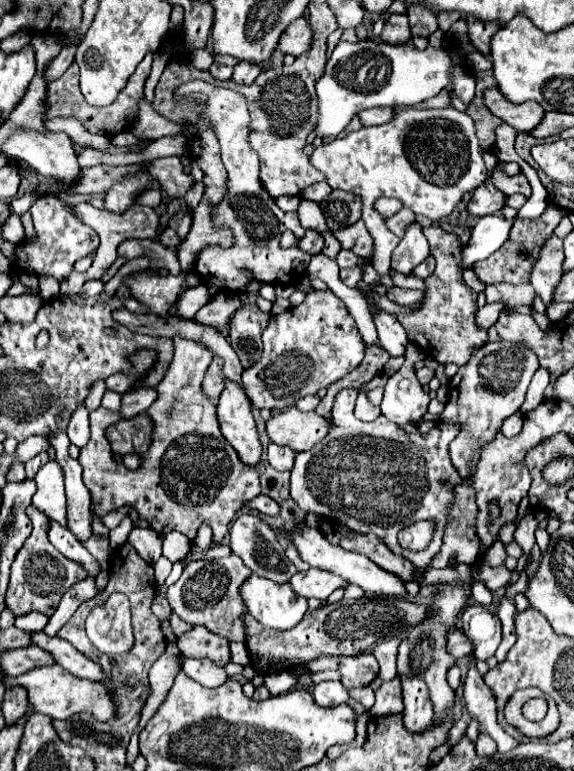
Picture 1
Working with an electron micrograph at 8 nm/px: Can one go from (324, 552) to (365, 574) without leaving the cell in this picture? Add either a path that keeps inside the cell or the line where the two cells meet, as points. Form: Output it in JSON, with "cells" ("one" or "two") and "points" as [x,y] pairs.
{"cells":"one","points":[[345,565]]}

